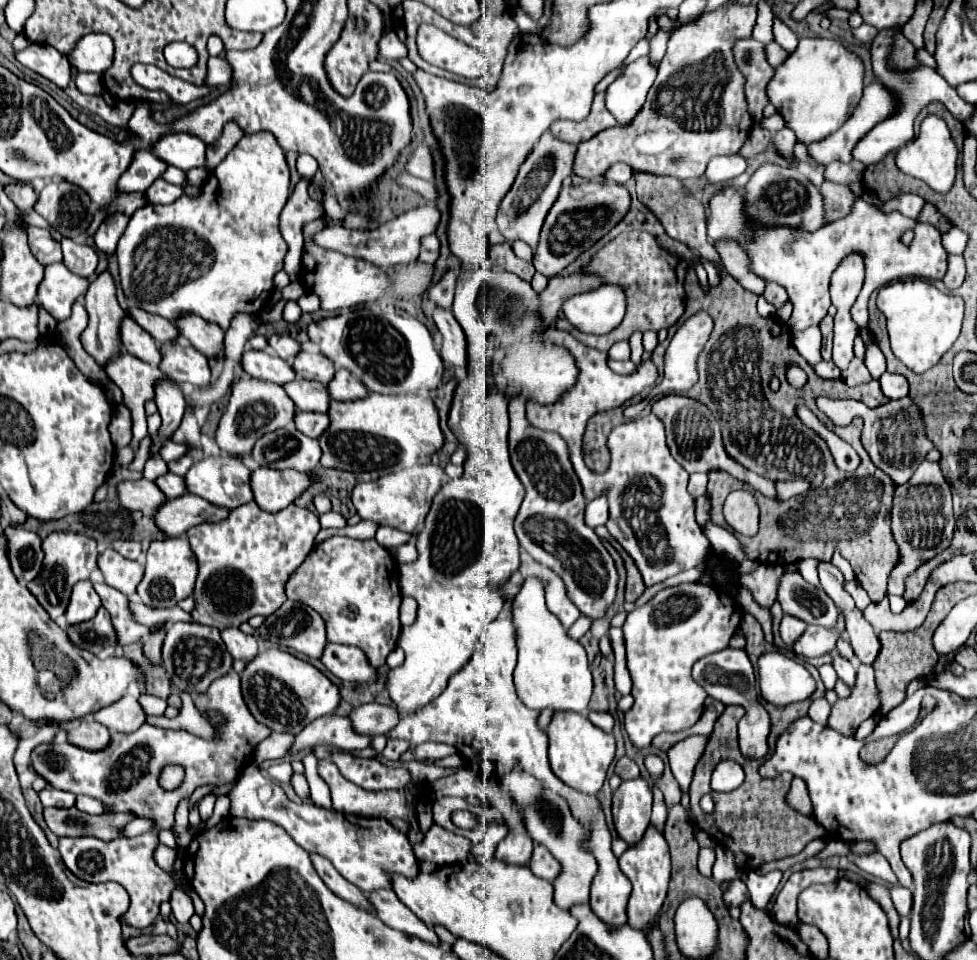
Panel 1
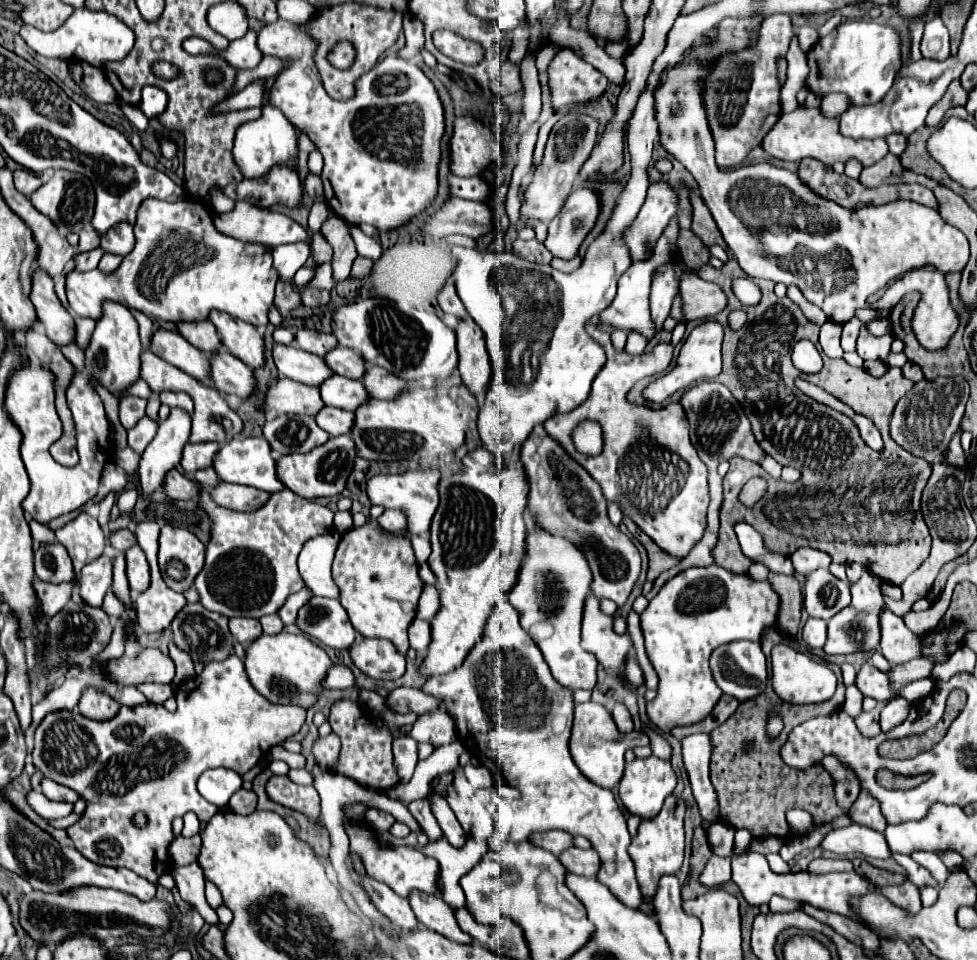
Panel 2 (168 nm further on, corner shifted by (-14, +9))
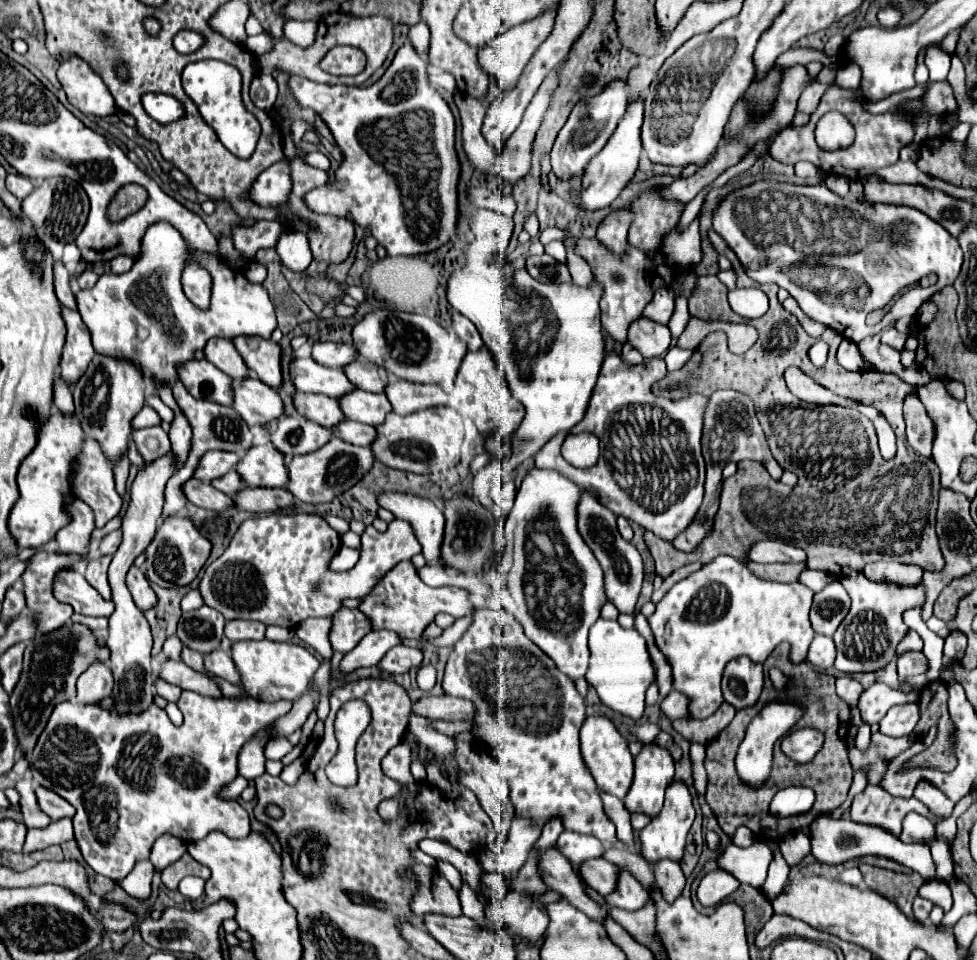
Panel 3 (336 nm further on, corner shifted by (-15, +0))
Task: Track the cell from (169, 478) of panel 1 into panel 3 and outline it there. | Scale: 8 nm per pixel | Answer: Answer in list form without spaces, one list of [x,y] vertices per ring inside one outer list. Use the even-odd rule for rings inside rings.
[[[232,469],[232,471],[228,471],[224,477],[214,479],[214,481],[212,481],[212,487],[216,487],[218,491],[224,491],[224,493],[228,493],[230,497],[234,497],[236,491],[244,487],[244,483],[242,483],[242,479],[238,477],[238,473]]]

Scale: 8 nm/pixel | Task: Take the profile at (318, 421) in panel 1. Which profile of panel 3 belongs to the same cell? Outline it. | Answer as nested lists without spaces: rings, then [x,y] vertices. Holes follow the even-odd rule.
[[[344,419],[344,423],[340,423],[338,427],[332,429],[332,435],[340,437],[340,439],[352,443],[352,445],[368,447],[374,441],[376,431],[374,431],[372,425],[364,425],[364,423],[356,423],[356,421]]]

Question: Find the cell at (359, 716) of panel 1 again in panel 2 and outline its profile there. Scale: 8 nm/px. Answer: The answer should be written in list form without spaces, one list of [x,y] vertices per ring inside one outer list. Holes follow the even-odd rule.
[[[395,688],[389,698],[409,698],[409,710],[415,712],[417,716],[419,714],[427,714],[431,710],[441,710],[441,712],[447,712],[443,708],[443,700],[437,698],[437,696],[431,696],[427,692],[423,692],[421,688]]]

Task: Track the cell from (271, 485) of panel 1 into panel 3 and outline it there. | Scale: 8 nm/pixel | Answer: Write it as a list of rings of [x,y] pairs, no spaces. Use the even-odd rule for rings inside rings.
[[[334,437],[318,451],[292,457],[292,461],[288,463],[288,477],[290,477],[288,491],[292,491],[292,495],[302,503],[312,503],[312,505],[330,503],[334,497],[348,491],[348,487],[356,485],[364,477],[364,473],[372,467],[372,461],[374,457],[368,447],[356,447]]]

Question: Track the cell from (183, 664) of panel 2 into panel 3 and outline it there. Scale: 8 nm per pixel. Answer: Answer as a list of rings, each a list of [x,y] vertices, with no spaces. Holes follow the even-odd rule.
[[[176,635],[168,637],[166,643],[164,643],[164,655],[166,655],[168,659],[180,661],[180,653],[182,653],[182,643],[180,643],[180,639],[178,639]]]

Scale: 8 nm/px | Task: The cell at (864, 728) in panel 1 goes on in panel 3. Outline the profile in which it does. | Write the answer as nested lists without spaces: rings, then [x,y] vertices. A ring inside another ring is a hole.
[[[896,705],[880,721],[880,731],[888,737],[910,735],[918,723],[918,717],[920,715],[916,705]]]

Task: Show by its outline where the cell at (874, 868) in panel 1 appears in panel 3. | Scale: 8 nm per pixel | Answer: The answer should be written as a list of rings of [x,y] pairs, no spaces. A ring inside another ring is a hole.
[[[932,879],[932,881],[926,881],[920,889],[918,889],[918,895],[932,901],[934,905],[940,905],[944,909],[944,913],[950,911],[952,907],[952,895],[950,895],[950,889],[944,881],[940,879]]]

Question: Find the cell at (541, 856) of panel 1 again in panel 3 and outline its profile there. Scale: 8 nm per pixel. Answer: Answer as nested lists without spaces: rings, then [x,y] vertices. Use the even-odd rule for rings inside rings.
[[[588,859],[580,863],[580,877],[588,887],[604,897],[616,887],[618,867],[608,863],[606,859]]]

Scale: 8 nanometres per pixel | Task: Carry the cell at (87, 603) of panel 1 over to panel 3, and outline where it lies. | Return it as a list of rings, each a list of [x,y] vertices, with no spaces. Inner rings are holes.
[[[102,555],[98,559],[88,561],[86,569],[86,581],[102,595],[102,599],[110,599],[110,585],[108,585],[108,565],[110,565],[108,555]]]

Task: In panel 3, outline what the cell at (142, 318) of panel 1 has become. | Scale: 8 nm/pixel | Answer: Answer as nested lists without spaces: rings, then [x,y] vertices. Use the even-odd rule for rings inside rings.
[[[210,339],[204,347],[204,355],[212,365],[216,365],[232,379],[244,379],[248,375],[248,367],[230,339]]]

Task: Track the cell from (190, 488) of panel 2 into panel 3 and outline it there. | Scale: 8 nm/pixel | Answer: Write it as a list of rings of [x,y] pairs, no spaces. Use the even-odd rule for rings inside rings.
[[[188,479],[188,483],[184,483],[182,491],[190,503],[194,503],[196,507],[202,507],[202,509],[224,511],[234,505],[228,495],[210,487],[210,483],[202,483],[198,479]]]

